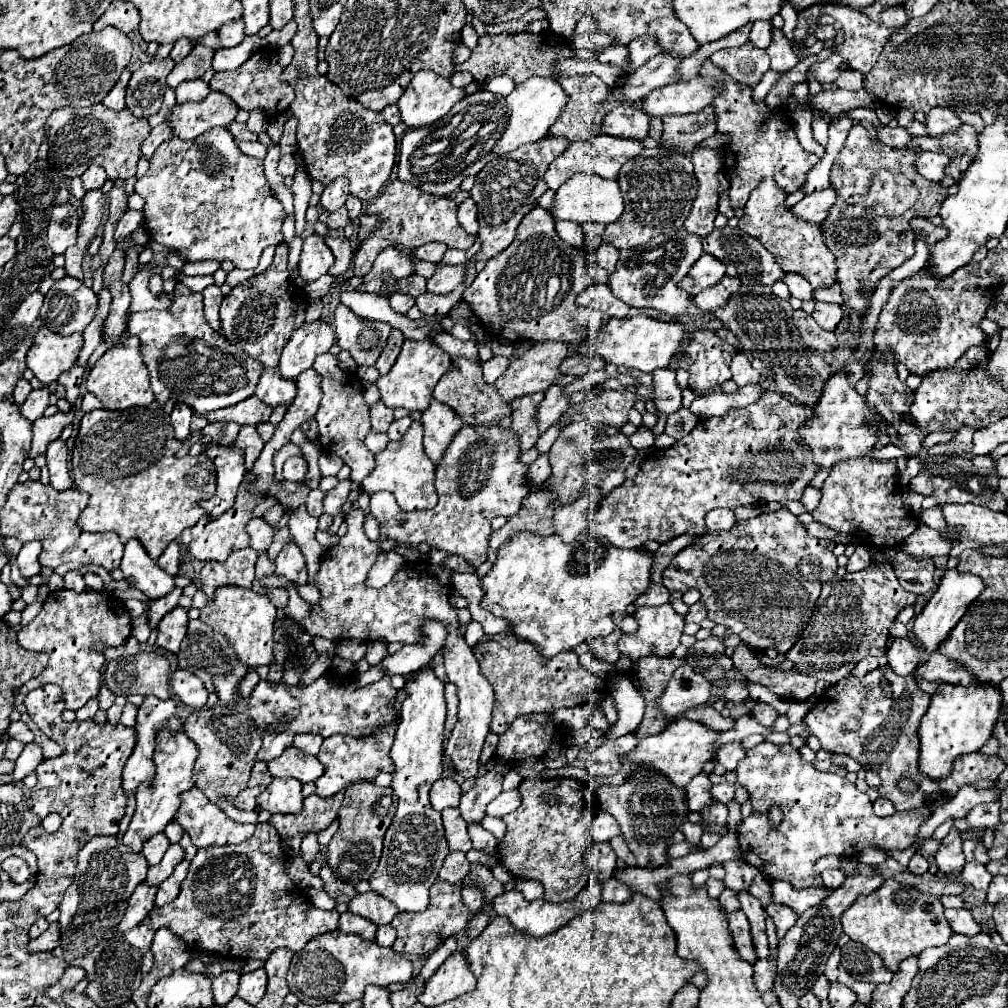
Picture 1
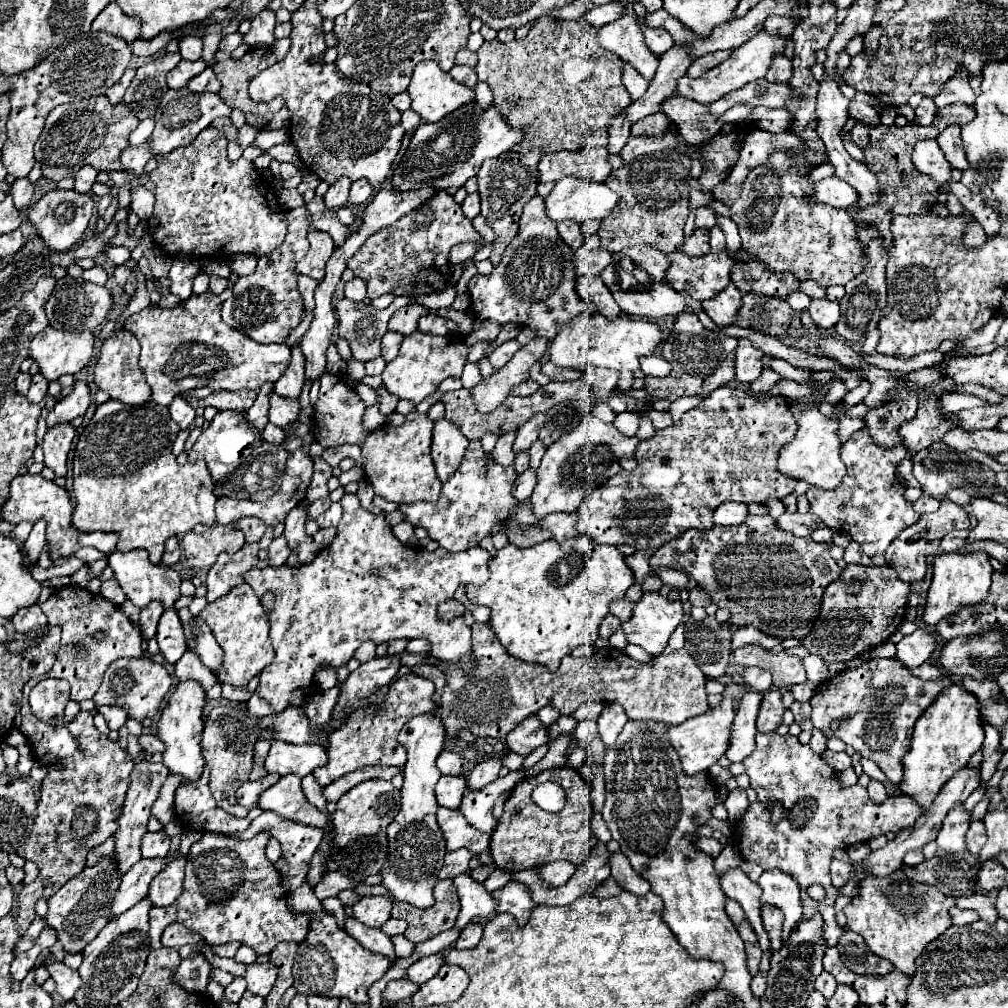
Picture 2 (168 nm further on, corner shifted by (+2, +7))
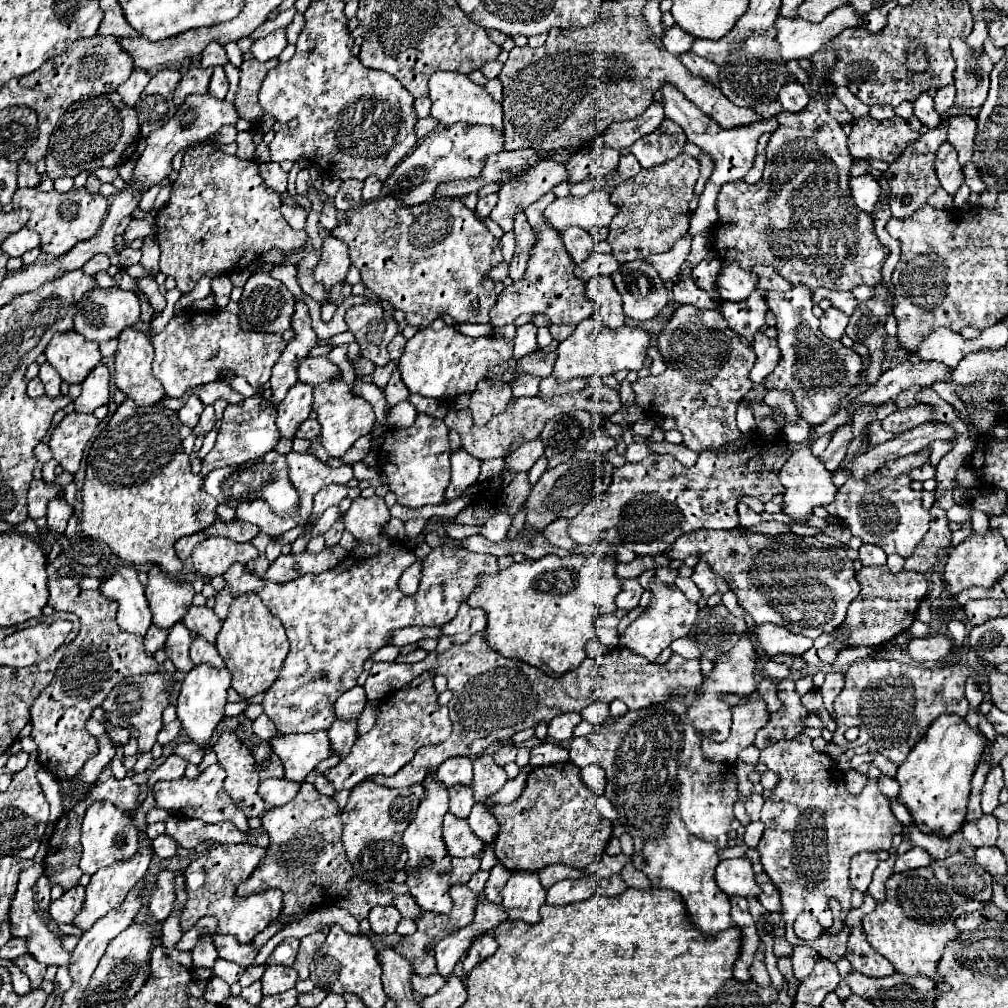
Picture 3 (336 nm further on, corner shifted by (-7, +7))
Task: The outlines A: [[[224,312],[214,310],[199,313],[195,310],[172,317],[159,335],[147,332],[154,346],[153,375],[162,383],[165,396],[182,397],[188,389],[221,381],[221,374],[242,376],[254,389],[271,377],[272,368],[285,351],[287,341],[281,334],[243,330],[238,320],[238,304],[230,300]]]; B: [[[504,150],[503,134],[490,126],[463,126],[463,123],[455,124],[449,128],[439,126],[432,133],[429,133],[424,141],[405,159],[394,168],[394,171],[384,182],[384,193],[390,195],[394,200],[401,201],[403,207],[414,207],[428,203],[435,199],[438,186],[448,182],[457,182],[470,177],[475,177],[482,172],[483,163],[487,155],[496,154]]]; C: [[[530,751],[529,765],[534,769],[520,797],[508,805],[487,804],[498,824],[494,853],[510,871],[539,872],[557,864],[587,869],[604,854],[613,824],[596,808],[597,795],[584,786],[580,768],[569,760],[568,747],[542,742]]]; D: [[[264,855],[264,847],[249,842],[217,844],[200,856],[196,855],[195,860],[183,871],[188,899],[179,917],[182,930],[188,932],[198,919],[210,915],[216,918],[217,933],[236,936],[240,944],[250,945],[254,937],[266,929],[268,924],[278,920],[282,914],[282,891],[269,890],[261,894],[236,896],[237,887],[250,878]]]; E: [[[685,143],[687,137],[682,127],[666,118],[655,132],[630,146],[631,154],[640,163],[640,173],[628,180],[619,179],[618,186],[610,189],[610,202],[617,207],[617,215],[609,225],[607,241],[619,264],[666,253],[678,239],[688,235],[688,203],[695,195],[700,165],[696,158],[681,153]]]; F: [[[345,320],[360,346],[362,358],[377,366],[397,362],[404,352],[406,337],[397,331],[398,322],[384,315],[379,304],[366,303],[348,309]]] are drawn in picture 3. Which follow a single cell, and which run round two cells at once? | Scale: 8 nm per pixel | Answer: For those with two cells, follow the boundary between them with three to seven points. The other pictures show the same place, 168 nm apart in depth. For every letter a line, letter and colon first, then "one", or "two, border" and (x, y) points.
A: one
B: one
C: two, border (568, 760), (550, 764), (533, 767)
D: one
E: two, border (680, 151), (675, 157), (660, 165), (641, 170)
F: two, border (398, 333), (386, 345), (386, 350), (391, 360)

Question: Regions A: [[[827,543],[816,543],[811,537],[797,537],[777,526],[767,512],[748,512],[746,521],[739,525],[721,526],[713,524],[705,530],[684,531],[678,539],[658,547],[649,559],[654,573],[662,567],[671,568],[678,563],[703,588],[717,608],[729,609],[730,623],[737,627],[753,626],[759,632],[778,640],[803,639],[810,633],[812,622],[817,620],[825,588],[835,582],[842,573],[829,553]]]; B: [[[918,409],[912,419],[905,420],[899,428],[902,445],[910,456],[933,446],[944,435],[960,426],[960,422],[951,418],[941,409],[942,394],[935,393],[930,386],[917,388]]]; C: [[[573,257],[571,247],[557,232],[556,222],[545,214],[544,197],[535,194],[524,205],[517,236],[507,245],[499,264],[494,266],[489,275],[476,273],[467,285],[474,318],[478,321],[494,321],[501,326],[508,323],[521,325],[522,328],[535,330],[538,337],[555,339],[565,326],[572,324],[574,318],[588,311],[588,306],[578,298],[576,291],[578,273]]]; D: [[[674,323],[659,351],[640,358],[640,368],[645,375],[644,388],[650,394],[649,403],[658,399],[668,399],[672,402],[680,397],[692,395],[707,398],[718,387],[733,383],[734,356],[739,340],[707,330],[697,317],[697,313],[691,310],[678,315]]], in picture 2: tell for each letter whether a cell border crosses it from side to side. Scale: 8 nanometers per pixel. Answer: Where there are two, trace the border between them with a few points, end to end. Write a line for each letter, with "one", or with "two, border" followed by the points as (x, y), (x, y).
A: one
B: one
C: one
D: two, border (658, 352), (669, 364), (670, 371), (662, 377), (645, 376)

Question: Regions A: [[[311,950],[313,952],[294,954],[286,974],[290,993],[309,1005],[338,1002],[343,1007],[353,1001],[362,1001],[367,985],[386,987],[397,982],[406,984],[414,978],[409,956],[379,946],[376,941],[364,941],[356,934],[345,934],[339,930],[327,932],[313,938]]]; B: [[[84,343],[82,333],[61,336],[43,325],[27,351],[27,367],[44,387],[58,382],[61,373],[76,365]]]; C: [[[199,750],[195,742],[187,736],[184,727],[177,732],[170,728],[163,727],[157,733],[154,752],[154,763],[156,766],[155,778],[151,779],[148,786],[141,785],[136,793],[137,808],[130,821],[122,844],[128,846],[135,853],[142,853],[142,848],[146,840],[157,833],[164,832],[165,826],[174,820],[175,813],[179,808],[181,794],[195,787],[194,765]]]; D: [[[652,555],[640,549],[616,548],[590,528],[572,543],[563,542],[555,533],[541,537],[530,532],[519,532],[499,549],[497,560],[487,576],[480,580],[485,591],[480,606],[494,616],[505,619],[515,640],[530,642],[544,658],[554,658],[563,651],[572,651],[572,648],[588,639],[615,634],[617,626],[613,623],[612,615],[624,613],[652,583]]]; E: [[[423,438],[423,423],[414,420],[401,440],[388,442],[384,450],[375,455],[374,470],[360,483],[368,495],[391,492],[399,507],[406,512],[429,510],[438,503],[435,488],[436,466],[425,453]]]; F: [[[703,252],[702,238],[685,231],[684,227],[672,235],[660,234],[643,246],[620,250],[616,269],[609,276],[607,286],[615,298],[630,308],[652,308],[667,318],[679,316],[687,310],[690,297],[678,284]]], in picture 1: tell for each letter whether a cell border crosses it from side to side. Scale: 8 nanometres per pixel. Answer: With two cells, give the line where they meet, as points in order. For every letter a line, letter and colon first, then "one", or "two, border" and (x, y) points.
A: one
B: one
C: one
D: one
E: one
F: one

